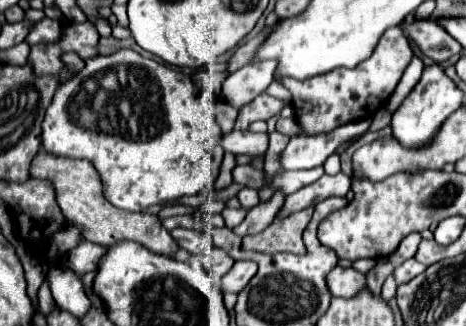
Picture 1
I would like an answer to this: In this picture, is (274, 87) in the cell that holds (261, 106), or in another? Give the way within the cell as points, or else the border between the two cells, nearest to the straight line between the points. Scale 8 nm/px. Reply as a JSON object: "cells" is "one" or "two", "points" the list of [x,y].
{"cells":"two","points":[[266,91],[267,94],[269,94],[270,96],[278,98],[278,100],[282,100],[286,104]]}

